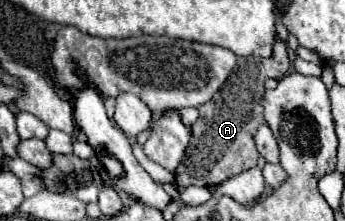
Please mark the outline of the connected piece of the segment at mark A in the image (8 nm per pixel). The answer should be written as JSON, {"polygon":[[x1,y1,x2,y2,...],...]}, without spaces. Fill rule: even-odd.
{"polygon":[[275,38,271,58,247,56,247,58,239,58,237,64,239,66,235,66,231,76,227,78,233,82,225,82,207,104,199,106,199,118,191,126,193,128,191,144,187,148,185,160,175,170,175,182,177,182,179,192,183,192,191,184,195,184,195,186,221,184,223,180,257,166,259,152,255,148,253,136,255,136,257,128,261,124,265,124,263,82,265,82,265,78,279,80,289,70,287,44,281,38]]}

